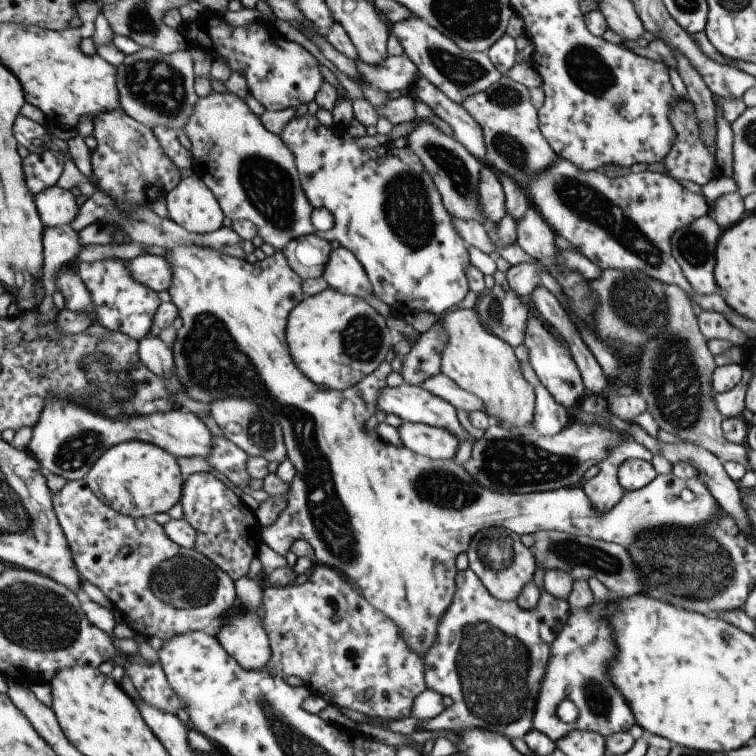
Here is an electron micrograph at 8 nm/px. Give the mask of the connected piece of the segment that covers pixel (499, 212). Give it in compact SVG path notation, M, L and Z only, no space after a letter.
M484 164L480 180L480 198L488 218L499 225L508 216L508 202L505 186L499 173L490 164Z

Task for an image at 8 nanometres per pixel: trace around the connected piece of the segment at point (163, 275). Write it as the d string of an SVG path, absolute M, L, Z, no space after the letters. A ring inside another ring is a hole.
M146 253L132 259L132 276L152 290L163 293L174 284L174 264L170 264L166 256Z

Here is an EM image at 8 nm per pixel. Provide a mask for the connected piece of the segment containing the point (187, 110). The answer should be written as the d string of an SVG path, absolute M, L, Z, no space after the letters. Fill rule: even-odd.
M143 47L136 54L126 56L118 70L118 86L122 106L132 118L150 128L164 126L176 130L179 136L186 133L186 126L202 97L196 92L194 54L188 51L163 53L155 48Z

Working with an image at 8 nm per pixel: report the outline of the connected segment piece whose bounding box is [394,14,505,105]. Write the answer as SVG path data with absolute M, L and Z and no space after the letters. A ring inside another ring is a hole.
M416 14L410 20L395 24L394 36L401 42L404 52L418 64L421 76L428 78L458 104L463 105L466 98L488 91L505 76L489 53L464 50L452 37L446 36Z

